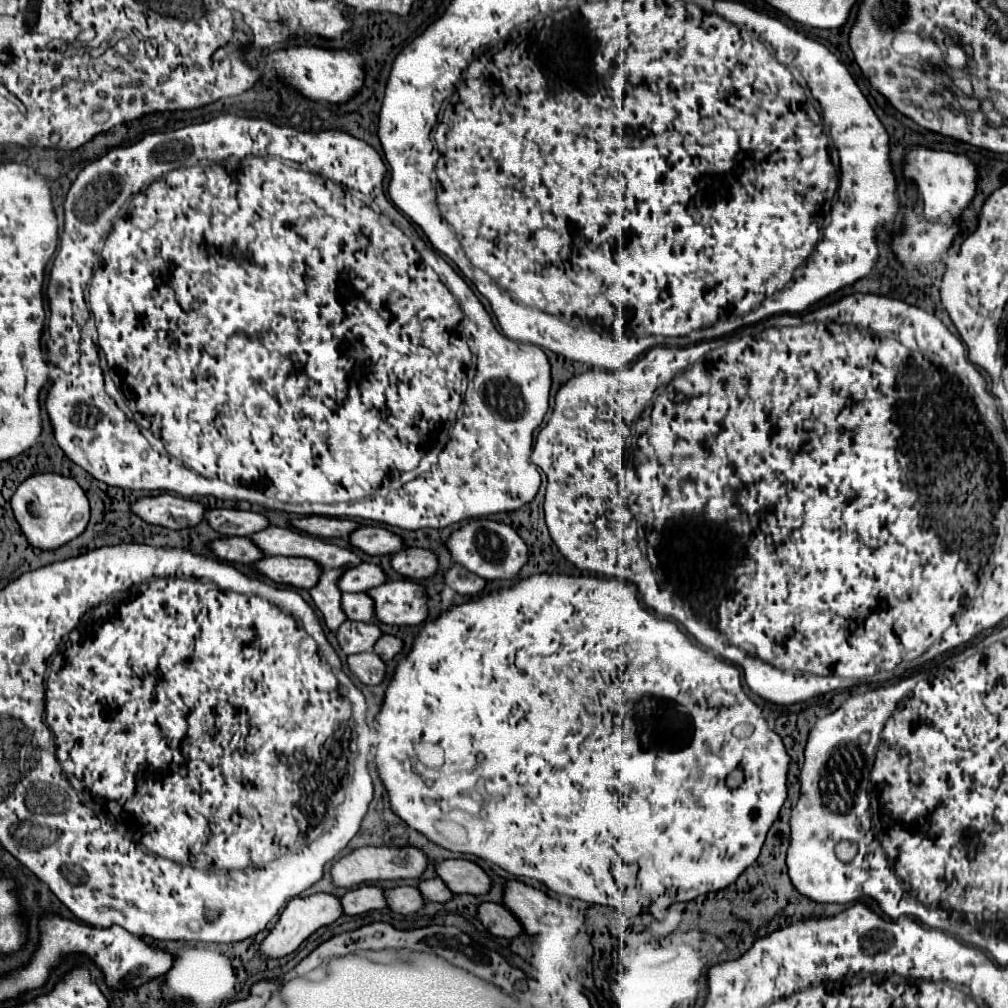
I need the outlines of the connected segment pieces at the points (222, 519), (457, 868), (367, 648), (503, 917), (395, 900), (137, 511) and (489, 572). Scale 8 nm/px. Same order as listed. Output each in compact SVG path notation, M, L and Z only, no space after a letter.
M209 510L207 524L223 536L249 536L269 526L265 516L243 510Z
M443 860L435 864L435 872L453 894L489 892L489 876L469 860Z
M345 620L339 630L335 630L335 638L345 654L373 652L375 642L379 640L381 630L373 622L353 622Z
M483 902L477 908L477 918L481 920L481 924L493 934L493 936L501 936L501 938L515 938L517 934L521 934L521 924L513 918L513 914L501 906L501 904L493 904L493 902Z
M397 886L391 890L385 890L385 902L387 906L397 914L413 914L417 912L425 900L421 898L421 892L413 886Z
M173 494L141 496L131 502L129 512L147 524L163 526L169 530L189 528L205 518L205 508L201 502L179 498Z
M477 518L477 520L467 522L463 528L457 528L451 532L445 546L455 564L465 566L469 572L473 572L485 580L515 578L517 572L527 562L527 546L519 538L519 534L511 526L507 526L503 522L495 522L495 520Z

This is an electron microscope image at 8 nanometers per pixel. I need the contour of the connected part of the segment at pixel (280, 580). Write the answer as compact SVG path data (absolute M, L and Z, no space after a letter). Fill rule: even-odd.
M265 556L255 564L251 564L251 568L277 584L287 584L305 590L317 584L321 572L321 568L317 568L317 564L309 558L285 558L285 556Z

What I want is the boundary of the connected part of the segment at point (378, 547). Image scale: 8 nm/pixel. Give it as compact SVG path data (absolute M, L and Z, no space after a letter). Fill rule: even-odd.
M361 526L349 534L351 548L363 550L369 556L395 554L403 548L403 540L379 526Z

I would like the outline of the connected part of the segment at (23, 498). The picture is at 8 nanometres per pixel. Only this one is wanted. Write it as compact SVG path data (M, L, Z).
M43 472L25 478L11 496L15 520L25 532L29 544L41 550L55 550L77 538L89 522L89 502L81 486L67 476Z

